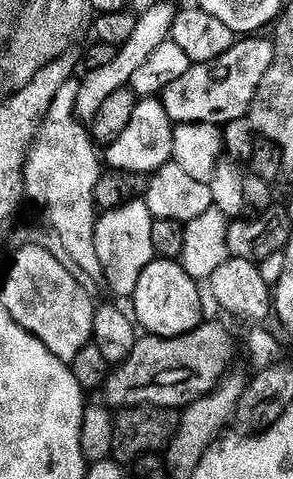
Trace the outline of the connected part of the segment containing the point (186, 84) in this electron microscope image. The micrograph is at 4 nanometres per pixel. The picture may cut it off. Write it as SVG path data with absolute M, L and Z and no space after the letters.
M244 36L232 43L232 46L226 48L221 55L214 59L208 59L205 62L193 62L188 70L174 84L170 84L162 92L162 101L168 107L172 119L175 123L182 122L215 122L223 124L243 118L249 113L252 101L256 98L256 93L261 93L265 85L268 69L272 67L272 44L267 37L256 38L260 36Z

